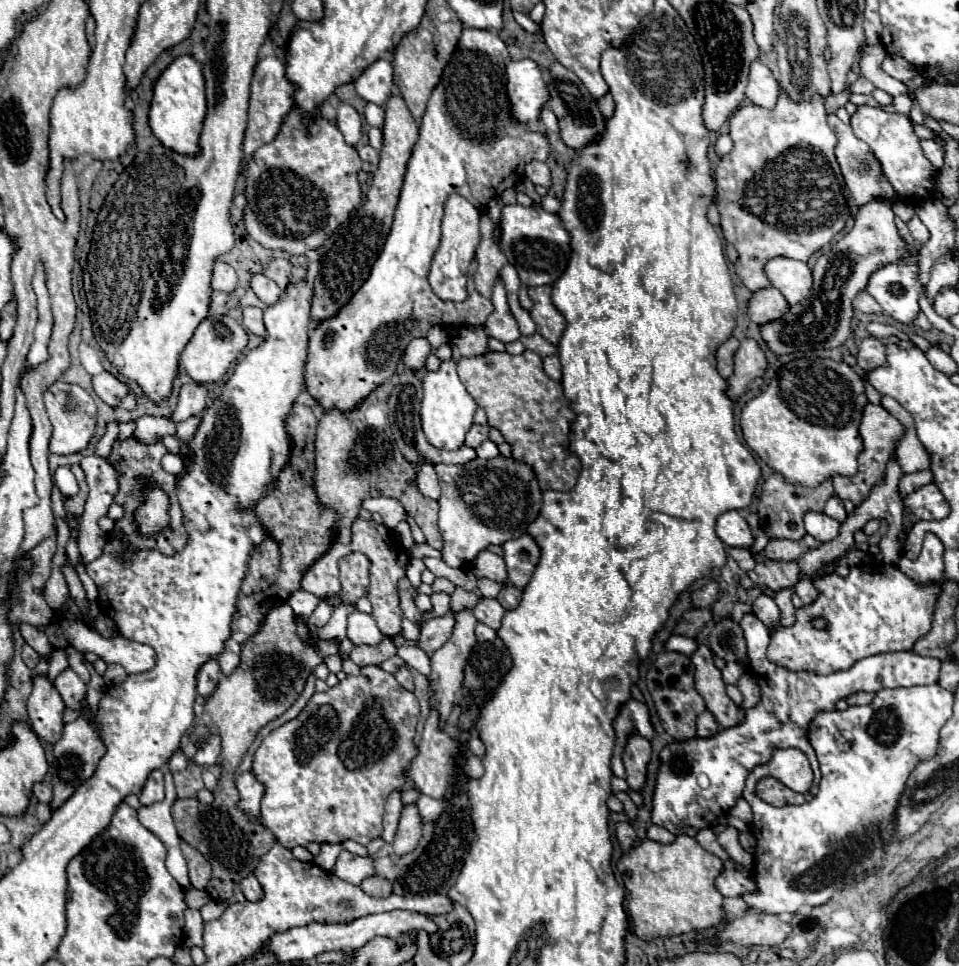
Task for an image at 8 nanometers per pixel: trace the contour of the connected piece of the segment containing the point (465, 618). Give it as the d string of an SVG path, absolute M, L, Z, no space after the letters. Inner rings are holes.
M466 608L466 610L460 610L460 612L454 612L454 618L456 618L456 624L454 624L454 630L452 630L452 636L448 638L448 642L438 648L432 658L430 658L430 674L428 674L428 700L430 700L430 708L438 712L438 726L444 728L448 716L452 714L452 708L456 706L456 700L458 700L458 690L460 690L460 684L462 684L462 670L464 670L464 664L466 664L466 658L470 656L470 650L472 646L476 644L476 636L474 636L474 626L476 626L476 618L474 618L474 612L472 608Z

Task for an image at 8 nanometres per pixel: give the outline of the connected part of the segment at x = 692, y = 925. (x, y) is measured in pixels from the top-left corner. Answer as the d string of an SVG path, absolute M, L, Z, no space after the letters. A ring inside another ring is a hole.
M682 834L672 844L642 840L620 858L618 870L628 892L634 932L642 940L706 930L724 918L724 896L714 888L714 876L722 870L722 860L702 850L690 836Z

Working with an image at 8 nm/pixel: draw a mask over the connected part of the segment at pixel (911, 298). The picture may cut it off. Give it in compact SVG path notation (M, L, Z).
M918 258L910 262L898 262L894 266L882 266L870 276L866 292L882 306L882 312L898 322L910 324L920 312L918 296L922 286L916 282Z

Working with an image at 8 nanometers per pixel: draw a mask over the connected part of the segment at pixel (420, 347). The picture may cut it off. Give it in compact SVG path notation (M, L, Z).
M414 338L410 340L406 352L404 352L404 364L406 368L410 370L416 370L416 368L424 368L424 362L426 362L426 356L430 354L432 346L426 338Z

